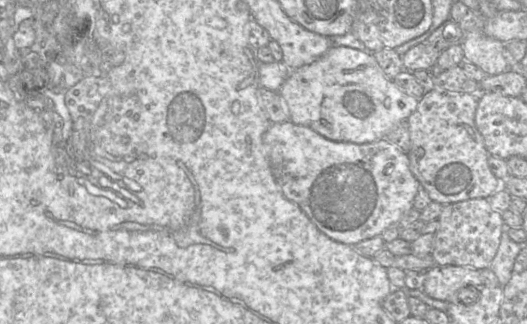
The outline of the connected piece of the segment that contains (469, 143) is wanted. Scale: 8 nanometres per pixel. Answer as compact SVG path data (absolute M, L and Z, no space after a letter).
M434 88L426 90L418 101L416 110L407 118L411 139L411 147L407 153L410 169L420 185L427 191L430 199L441 205L474 198L488 198L501 188L501 181L488 166L489 153L475 125L477 106L478 94L449 92Z

